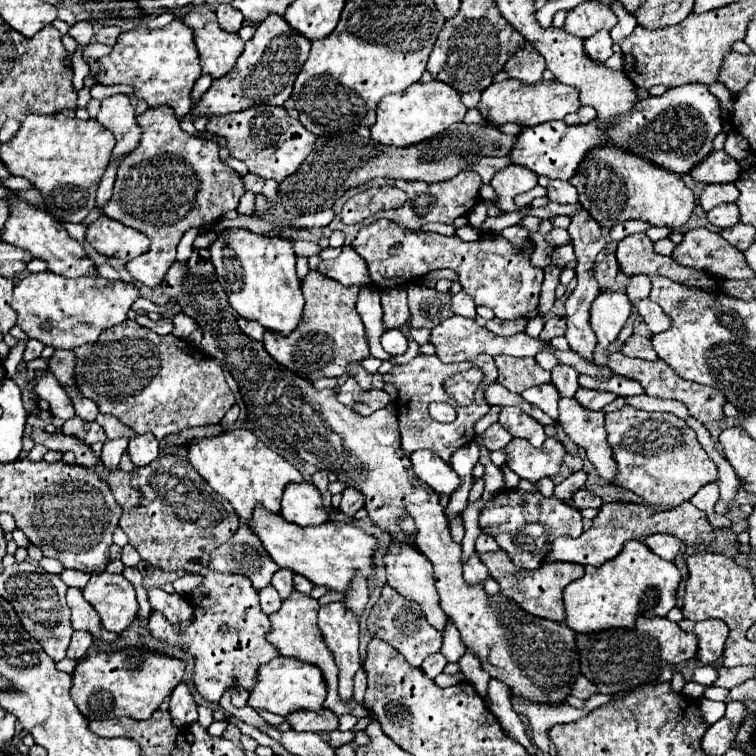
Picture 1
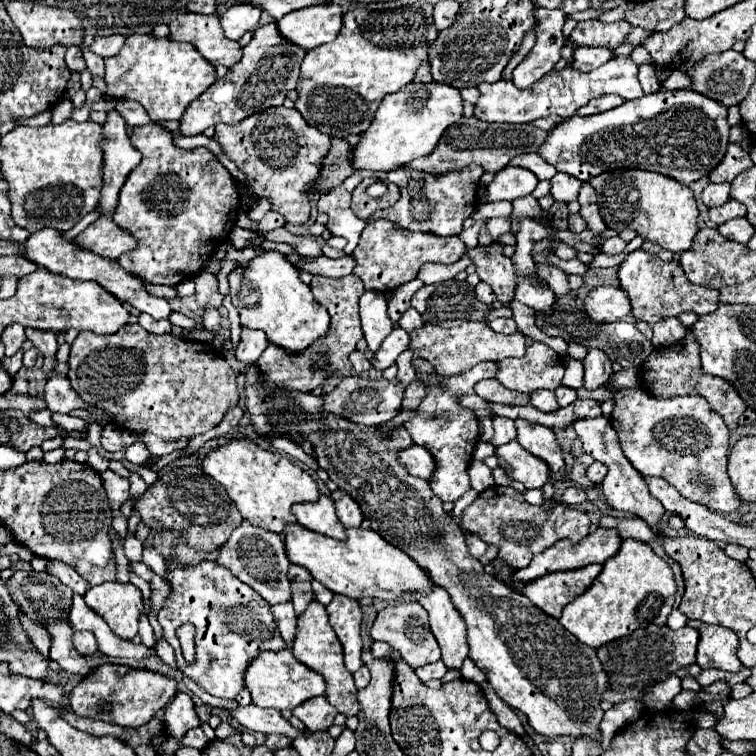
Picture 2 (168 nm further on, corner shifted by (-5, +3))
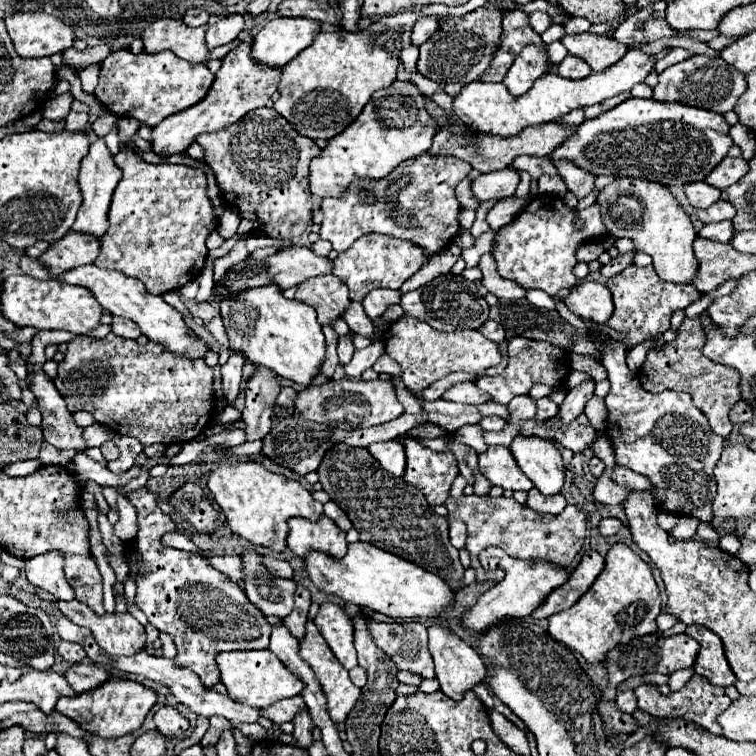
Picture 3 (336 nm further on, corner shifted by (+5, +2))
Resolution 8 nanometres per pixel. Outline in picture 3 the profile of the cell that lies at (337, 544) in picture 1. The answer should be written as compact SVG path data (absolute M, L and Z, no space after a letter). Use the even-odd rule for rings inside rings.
M348 543L348 553L342 559L326 557L324 553L306 553L304 563L312 583L320 591L338 595L346 603L354 603L358 607L370 607L394 619L438 617L454 601L450 587L438 575L370 543Z

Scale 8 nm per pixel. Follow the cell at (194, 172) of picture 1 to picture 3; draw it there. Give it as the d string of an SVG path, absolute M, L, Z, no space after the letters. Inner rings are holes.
M122 147L114 161L124 175L112 195L112 205L108 211L110 227L102 235L102 253L98 255L94 265L116 269L128 277L140 279L152 295L164 295L166 291L180 289L188 281L194 281L202 273L208 257L206 237L218 229L218 217L214 215L214 205L208 197L206 173L188 165L146 163L134 151L134 147Z

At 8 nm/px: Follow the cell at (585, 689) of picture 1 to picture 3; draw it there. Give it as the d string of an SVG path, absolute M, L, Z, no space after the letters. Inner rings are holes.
M694 675L684 689L674 691L666 697L658 691L658 687L654 683L640 685L640 687L634 689L634 693L636 693L636 699L638 699L638 707L644 709L646 713L650 713L652 717L682 717L686 721L698 723L700 727L708 729L714 735L720 735L720 731L722 731L720 725L718 725L718 715L732 703L730 697L724 693L724 689L710 685L710 681L706 681L706 677L700 677L700 675Z

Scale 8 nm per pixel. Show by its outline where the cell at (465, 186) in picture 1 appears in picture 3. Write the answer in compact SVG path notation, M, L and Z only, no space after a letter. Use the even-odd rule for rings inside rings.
M422 153L420 157L398 165L398 169L394 169L394 173L390 173L390 177L384 177L382 181L366 179L366 189L370 189L378 197L372 205L362 203L362 199L358 197L358 183L362 183L362 179L358 179L354 181L354 185L350 185L350 189L346 189L346 193L342 193L342 197L322 199L320 209L324 213L324 221L320 239L330 241L336 251L346 251L358 237L374 231L412 241L424 247L428 255L434 255L448 243L452 243L452 239L460 231L460 203L454 197L454 189L470 173L470 169L472 167L462 159Z

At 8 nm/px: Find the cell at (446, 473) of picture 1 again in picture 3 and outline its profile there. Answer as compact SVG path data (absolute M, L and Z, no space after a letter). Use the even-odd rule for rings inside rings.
M384 441L384 443L372 443L368 447L368 451L380 461L380 465L396 475L396 477L402 477L404 471L406 471L406 453L404 453L404 447L398 443L398 441Z

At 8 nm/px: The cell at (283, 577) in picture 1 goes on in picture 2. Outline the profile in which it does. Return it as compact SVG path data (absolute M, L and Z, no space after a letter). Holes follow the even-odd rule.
M292 582L292 604L296 616L300 616L312 600L314 600L314 590L310 582Z

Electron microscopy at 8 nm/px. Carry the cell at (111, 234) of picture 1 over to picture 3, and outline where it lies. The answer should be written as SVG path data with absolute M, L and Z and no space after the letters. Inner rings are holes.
M70 231L66 237L54 241L54 245L48 247L48 251L42 255L42 263L48 265L54 275L60 275L66 269L94 263L98 253L100 241L96 237L90 237L88 233Z

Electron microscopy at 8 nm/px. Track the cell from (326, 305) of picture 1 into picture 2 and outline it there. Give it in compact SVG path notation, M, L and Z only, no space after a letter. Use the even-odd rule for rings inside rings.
M348 274L342 278L324 278L324 276L314 276L310 290L316 290L316 300L328 308L330 318L332 318L332 332L324 340L318 340L308 348L308 352L302 352L292 360L292 356L284 356L280 348L266 348L256 362L258 370L266 376L264 378L264 390L268 396L274 396L276 390L298 390L298 392L310 392L310 388L318 388L330 372L338 374L350 374L352 364L348 360L348 354L356 350L356 342L362 338L362 328L360 328L360 316L358 316L358 300L364 292L364 284L358 276Z

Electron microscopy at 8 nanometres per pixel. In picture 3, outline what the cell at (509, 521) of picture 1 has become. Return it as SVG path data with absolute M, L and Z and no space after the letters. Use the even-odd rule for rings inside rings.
M462 495L460 499L446 501L448 517L460 519L468 527L468 541L466 549L472 557L472 567L476 569L476 581L502 581L504 569L484 569L480 565L480 551L486 547L500 547L510 557L520 559L546 559L556 565L570 565L576 553L582 549L586 537L586 517L576 505L566 505L558 515L534 513L528 505L520 505L514 499L506 497L488 497L488 495Z

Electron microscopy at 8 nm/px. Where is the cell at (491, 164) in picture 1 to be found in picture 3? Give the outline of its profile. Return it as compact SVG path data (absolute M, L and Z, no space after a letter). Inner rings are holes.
M516 157L512 161L512 167L518 171L526 171L536 181L540 175L550 173L550 159L548 157Z

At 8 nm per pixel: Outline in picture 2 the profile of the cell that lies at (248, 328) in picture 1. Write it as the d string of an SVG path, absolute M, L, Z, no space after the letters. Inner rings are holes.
M242 328L242 340L236 348L236 358L240 362L244 362L246 366L252 366L258 362L260 354L266 350L266 346L268 346L268 340L266 340L264 332Z

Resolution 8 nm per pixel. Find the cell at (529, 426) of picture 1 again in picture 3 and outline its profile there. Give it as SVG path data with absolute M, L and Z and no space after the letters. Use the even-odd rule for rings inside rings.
M518 435L510 443L510 451L518 467L544 495L560 493L564 485L564 463L554 441Z

